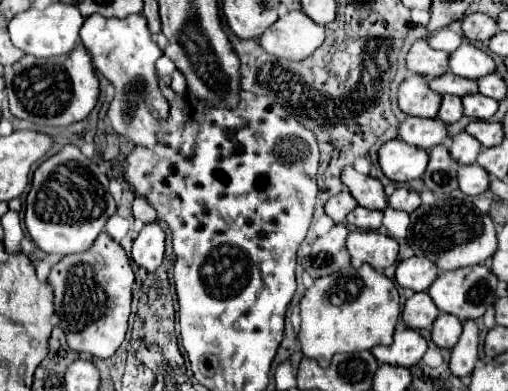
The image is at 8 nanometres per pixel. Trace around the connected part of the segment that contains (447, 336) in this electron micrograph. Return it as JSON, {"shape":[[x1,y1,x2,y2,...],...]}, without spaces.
{"shape":[[439,314,431,330,431,340,439,348,453,348,459,336,461,336,461,320,457,320,457,316]]}

